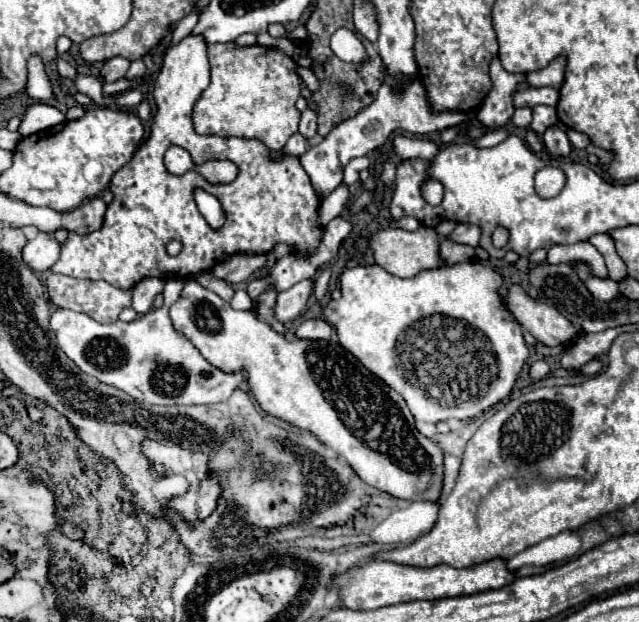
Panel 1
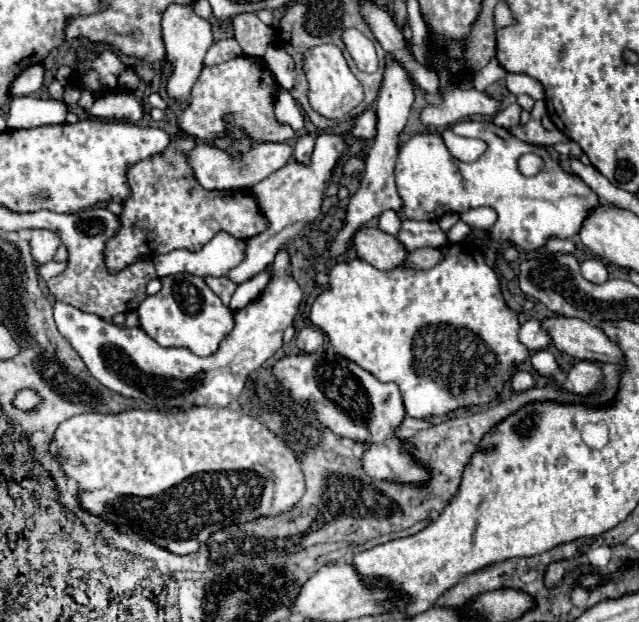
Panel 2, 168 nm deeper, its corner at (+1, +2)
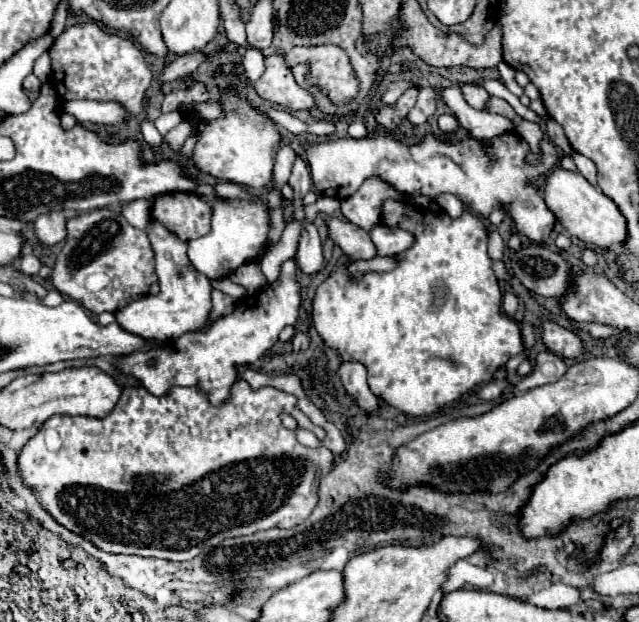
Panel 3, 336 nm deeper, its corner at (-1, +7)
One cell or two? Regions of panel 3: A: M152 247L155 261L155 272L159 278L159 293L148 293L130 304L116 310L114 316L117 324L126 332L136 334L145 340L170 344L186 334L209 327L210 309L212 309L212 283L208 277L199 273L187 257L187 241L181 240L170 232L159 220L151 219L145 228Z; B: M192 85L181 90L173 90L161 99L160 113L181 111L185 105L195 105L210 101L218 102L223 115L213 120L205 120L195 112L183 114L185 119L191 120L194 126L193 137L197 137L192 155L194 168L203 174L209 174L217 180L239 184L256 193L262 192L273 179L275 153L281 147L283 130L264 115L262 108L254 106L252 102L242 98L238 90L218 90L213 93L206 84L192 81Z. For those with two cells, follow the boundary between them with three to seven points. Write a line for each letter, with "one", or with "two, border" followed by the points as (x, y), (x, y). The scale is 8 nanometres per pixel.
A: one
B: one

